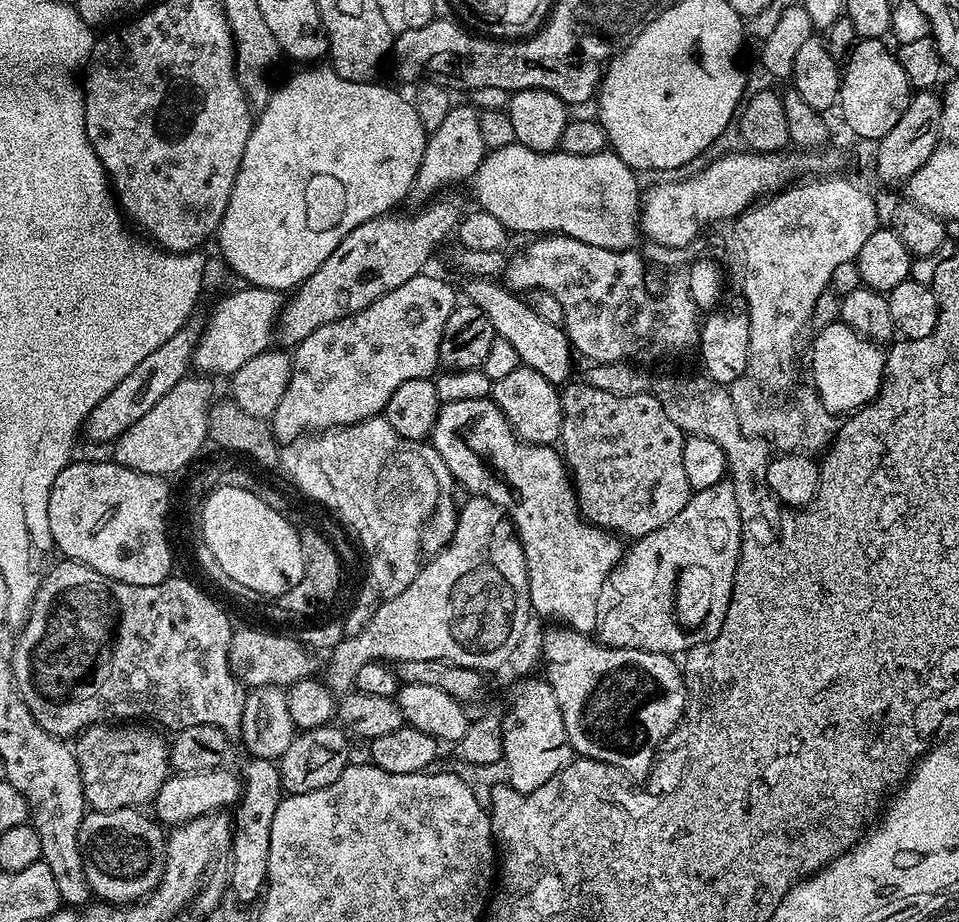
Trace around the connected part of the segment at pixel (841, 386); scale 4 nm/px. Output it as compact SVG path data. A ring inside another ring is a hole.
M842 322L826 325L812 337L810 380L825 406L831 410L855 410L871 404L884 382L885 349L877 341L865 340Z

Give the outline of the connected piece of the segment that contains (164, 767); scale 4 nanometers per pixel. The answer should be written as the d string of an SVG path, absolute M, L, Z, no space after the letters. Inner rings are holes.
M105 722L93 724L79 733L74 751L84 787L84 799L89 809L105 812L144 806L140 804L147 800L149 803L150 800L148 784L155 785L168 779L169 741L163 740L159 731L151 727L139 728L140 726L136 722Z

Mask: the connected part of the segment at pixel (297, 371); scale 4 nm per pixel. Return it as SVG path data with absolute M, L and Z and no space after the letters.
M428 275L410 278L410 282L402 282L402 286L398 286L398 290L390 290L390 294L382 294L382 298L370 302L370 306L326 326L318 326L314 334L296 345L291 353L292 373L286 394L282 394L282 402L278 402L278 408L270 418L272 435L281 445L295 445L309 434L323 434L381 415L402 382L423 380L437 371L442 330L446 330L446 318L450 318L457 308L458 299L455 290L446 281Z

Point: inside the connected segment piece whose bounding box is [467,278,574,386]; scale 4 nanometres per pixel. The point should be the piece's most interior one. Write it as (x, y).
(542, 346)

